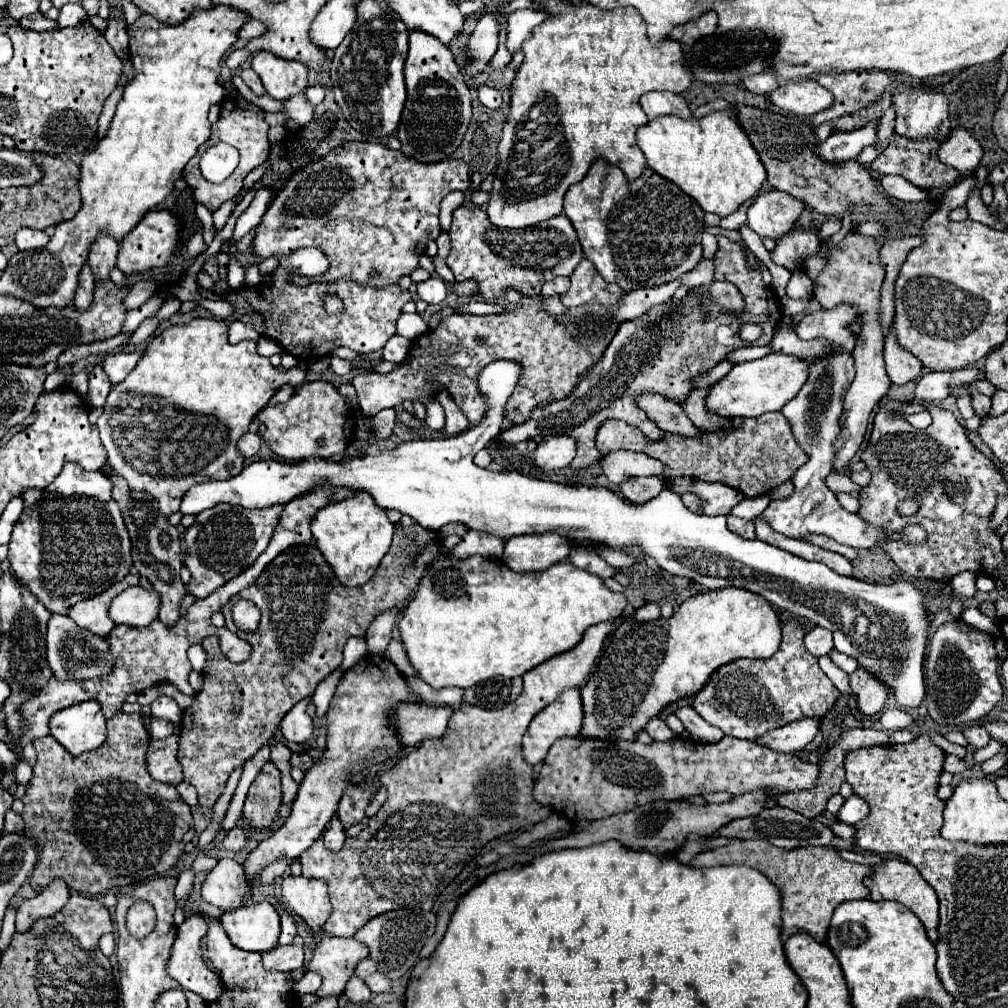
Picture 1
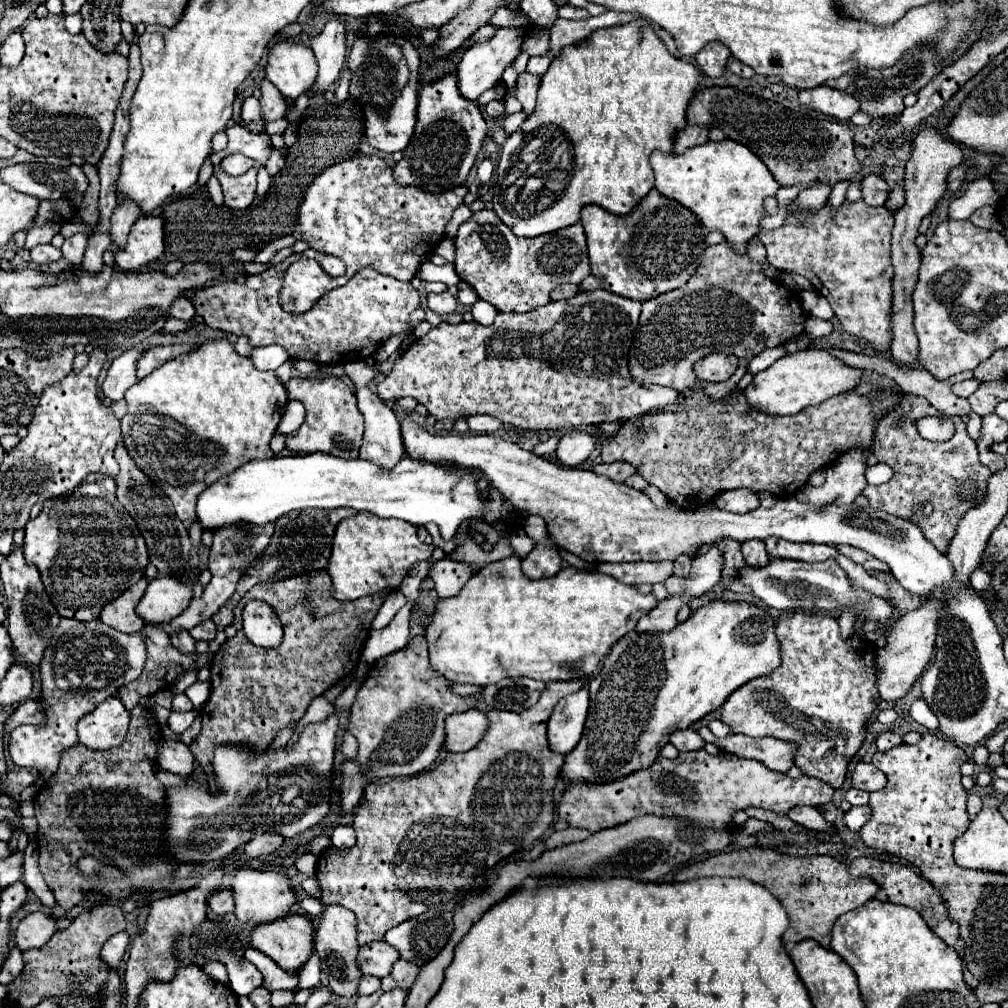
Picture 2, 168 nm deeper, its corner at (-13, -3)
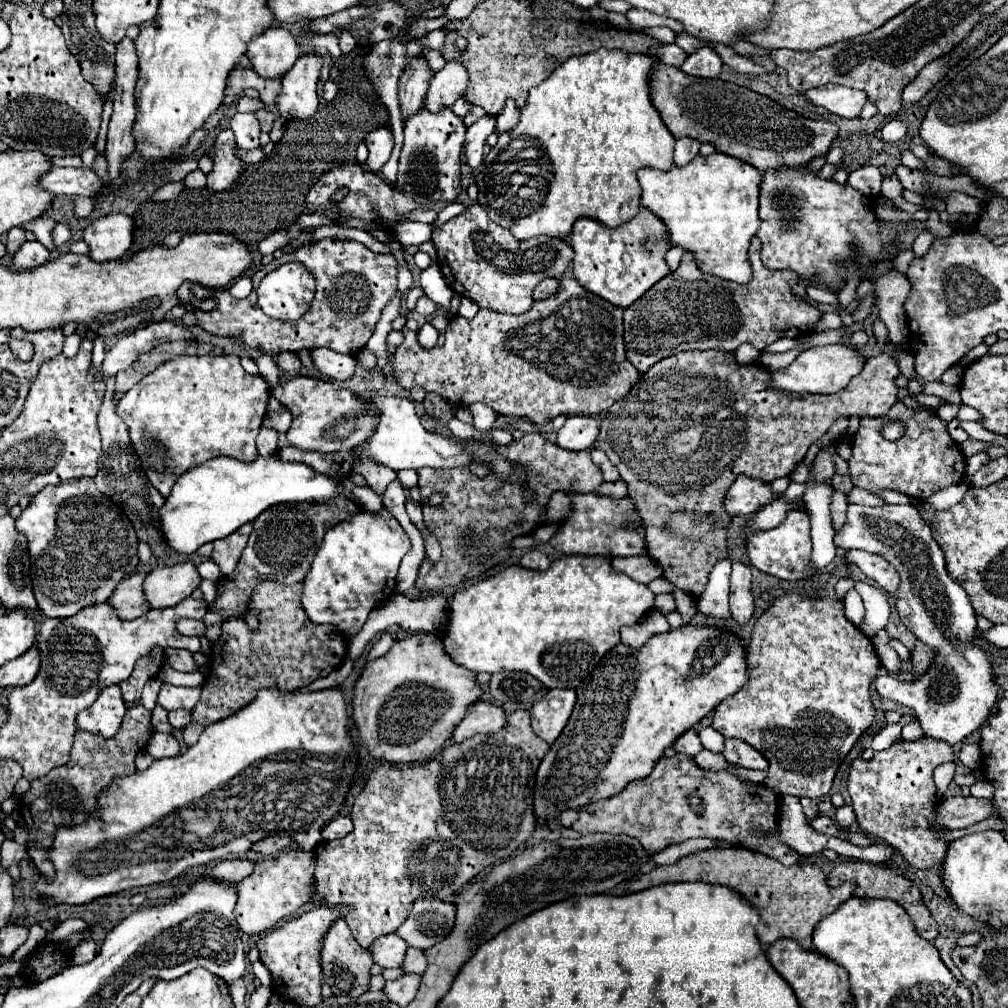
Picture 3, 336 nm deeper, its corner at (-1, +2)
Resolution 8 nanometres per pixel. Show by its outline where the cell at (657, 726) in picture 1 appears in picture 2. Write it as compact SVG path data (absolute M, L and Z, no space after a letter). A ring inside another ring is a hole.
M688 728L688 730L678 730L670 736L670 742L680 750L680 752L690 752L690 750L702 750L704 748L704 740L696 734L696 730Z

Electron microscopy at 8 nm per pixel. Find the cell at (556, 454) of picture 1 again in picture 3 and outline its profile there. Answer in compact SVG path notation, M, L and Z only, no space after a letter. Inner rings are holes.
M570 415L558 431L556 445L570 451L590 449L598 437L598 419L592 415Z

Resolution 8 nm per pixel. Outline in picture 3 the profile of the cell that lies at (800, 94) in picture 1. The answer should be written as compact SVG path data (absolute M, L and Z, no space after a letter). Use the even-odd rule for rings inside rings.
M824 85L816 89L808 89L802 93L814 105L822 105L830 113L846 119L854 119L860 115L864 103L868 101L864 91L842 87L842 85Z

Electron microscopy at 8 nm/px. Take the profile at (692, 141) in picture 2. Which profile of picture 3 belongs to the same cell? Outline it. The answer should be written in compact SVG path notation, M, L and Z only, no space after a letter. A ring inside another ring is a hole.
M692 137L676 139L674 165L686 165L688 161L692 161L692 157L698 155L698 147L700 147L700 143L696 139L692 139Z

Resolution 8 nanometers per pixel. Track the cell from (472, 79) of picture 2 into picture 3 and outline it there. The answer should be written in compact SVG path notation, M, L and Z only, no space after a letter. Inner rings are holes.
M448 61L444 69L440 69L432 77L424 105L434 113L442 107L452 107L454 101L462 97L466 85L468 85L468 71L464 69L464 65L460 65L460 61Z

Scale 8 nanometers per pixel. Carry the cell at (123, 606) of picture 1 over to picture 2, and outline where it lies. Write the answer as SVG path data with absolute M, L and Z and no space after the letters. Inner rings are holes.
M160 576L148 584L148 590L140 600L136 612L150 624L162 624L182 614L190 606L190 600L192 600L190 584L170 576Z

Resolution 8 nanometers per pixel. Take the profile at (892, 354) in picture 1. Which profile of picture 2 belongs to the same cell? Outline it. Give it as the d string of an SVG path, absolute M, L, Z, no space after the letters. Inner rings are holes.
M924 128L912 146L912 158L906 164L906 178L904 178L904 190L906 190L906 206L900 208L894 214L894 230L892 230L892 266L894 266L894 286L892 286L892 344L890 354L900 364L910 364L918 360L918 338L912 326L912 292L918 282L918 268L920 268L920 248L914 244L918 236L918 226L924 216L928 216L936 200L946 192L946 178L952 168L962 164L962 151L958 144L942 138L936 128Z

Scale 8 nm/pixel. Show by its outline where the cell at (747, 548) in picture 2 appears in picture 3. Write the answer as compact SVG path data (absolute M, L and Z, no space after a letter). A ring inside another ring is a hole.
M732 561L730 575L730 613L738 623L746 623L754 613L754 597L750 593L750 565L744 561Z

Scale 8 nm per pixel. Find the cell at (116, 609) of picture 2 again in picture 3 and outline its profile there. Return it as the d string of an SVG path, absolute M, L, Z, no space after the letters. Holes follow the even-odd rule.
M146 573L128 575L126 579L120 581L120 585L116 587L116 593L112 593L112 597L108 599L108 603L114 607L116 615L120 615L124 621L136 619L150 609L142 595L144 577L146 577Z

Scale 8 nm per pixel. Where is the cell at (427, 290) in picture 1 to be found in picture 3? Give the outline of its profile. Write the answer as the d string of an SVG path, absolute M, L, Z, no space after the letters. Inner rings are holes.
M424 295L424 297L420 297L420 299L418 299L418 303L416 303L416 311L418 311L420 315L432 317L432 315L436 313L436 303Z

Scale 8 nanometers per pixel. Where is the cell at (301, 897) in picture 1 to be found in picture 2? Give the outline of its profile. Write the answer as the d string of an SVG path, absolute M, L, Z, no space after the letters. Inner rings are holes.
M326 906L318 930L316 930L316 952L320 956L320 968L330 978L330 990L336 996L352 998L358 992L358 982L364 976L358 968L358 940L356 940L356 916L350 910L344 910L342 906Z

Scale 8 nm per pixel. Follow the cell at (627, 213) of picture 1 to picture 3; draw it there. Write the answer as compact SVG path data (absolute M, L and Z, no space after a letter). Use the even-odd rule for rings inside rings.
M644 207L636 217L632 217L632 221L616 229L608 229L604 223L590 217L576 219L570 245L574 249L572 267L578 283L622 309L632 305L632 301L640 299L652 285L670 275L670 267L666 263L666 253L672 247L668 245L668 229L660 217Z

